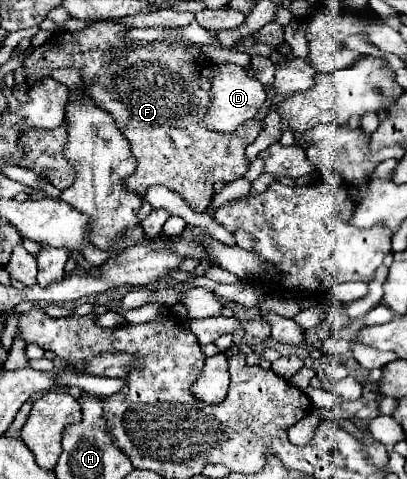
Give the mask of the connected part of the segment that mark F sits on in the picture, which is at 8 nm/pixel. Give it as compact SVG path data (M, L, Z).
M97 21L77 33L57 33L55 39L49 39L45 45L37 47L35 53L25 61L27 83L33 85L35 81L49 77L51 71L59 67L79 67L83 71L85 95L91 97L97 107L103 107L105 111L113 113L117 127L131 143L131 153L137 159L137 169L131 177L125 179L125 185L139 197L143 197L151 185L163 185L171 191L177 191L195 211L205 211L211 201L211 195L215 193L215 181L229 183L247 173L249 161L245 159L245 149L257 139L263 125L261 121L251 119L231 133L207 131L207 127L203 127L203 111L207 111L207 103L211 101L211 75L215 73L217 65L201 51L181 45L181 37L171 37L167 39L169 43L163 45L125 49L123 39L127 29L131 27L121 23Z

